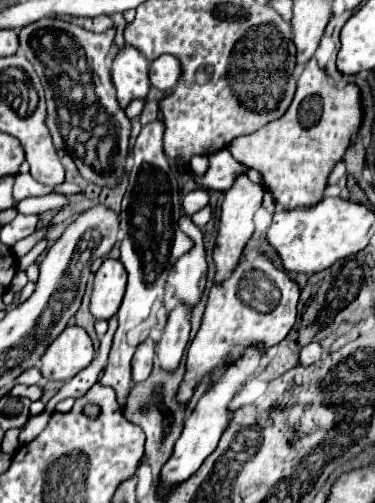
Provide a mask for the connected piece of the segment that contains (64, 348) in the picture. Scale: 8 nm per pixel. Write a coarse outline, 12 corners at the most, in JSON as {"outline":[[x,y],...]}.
{"outline":[[67,326],[41,358],[45,380],[71,380],[95,358],[89,334]]}

